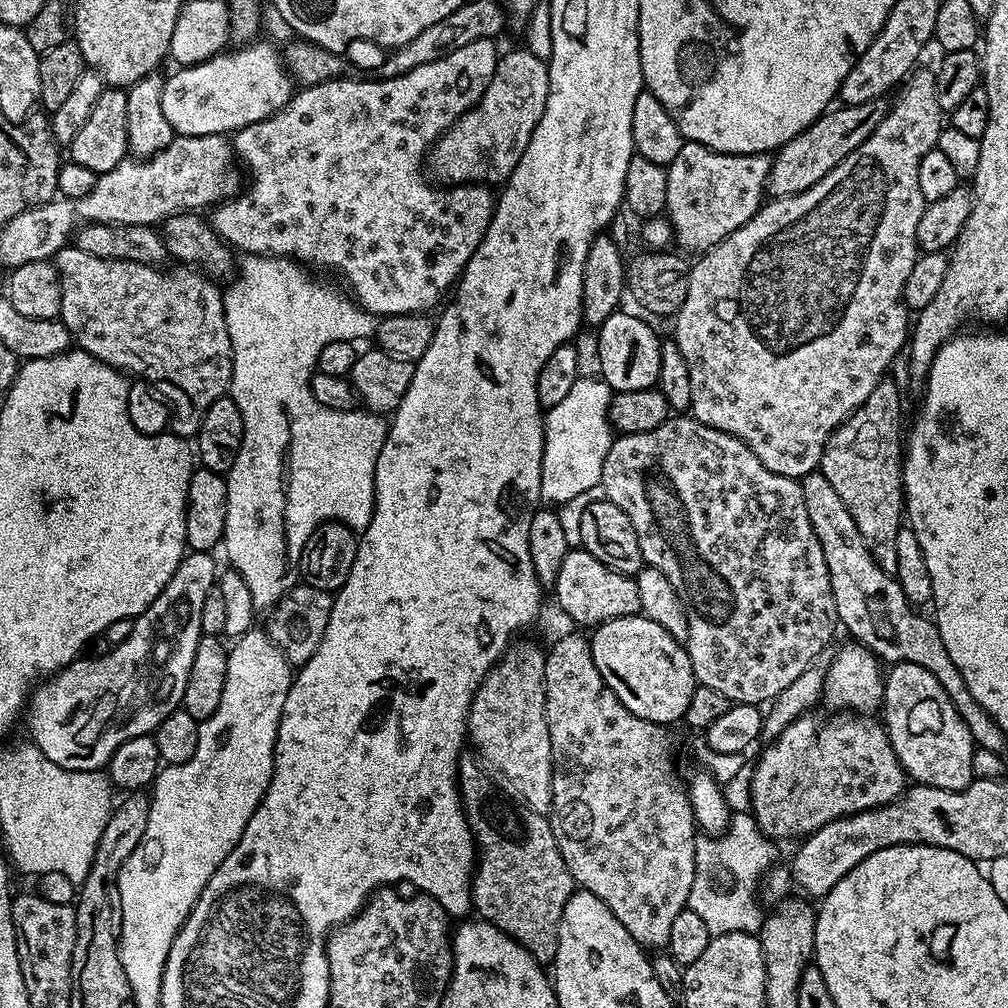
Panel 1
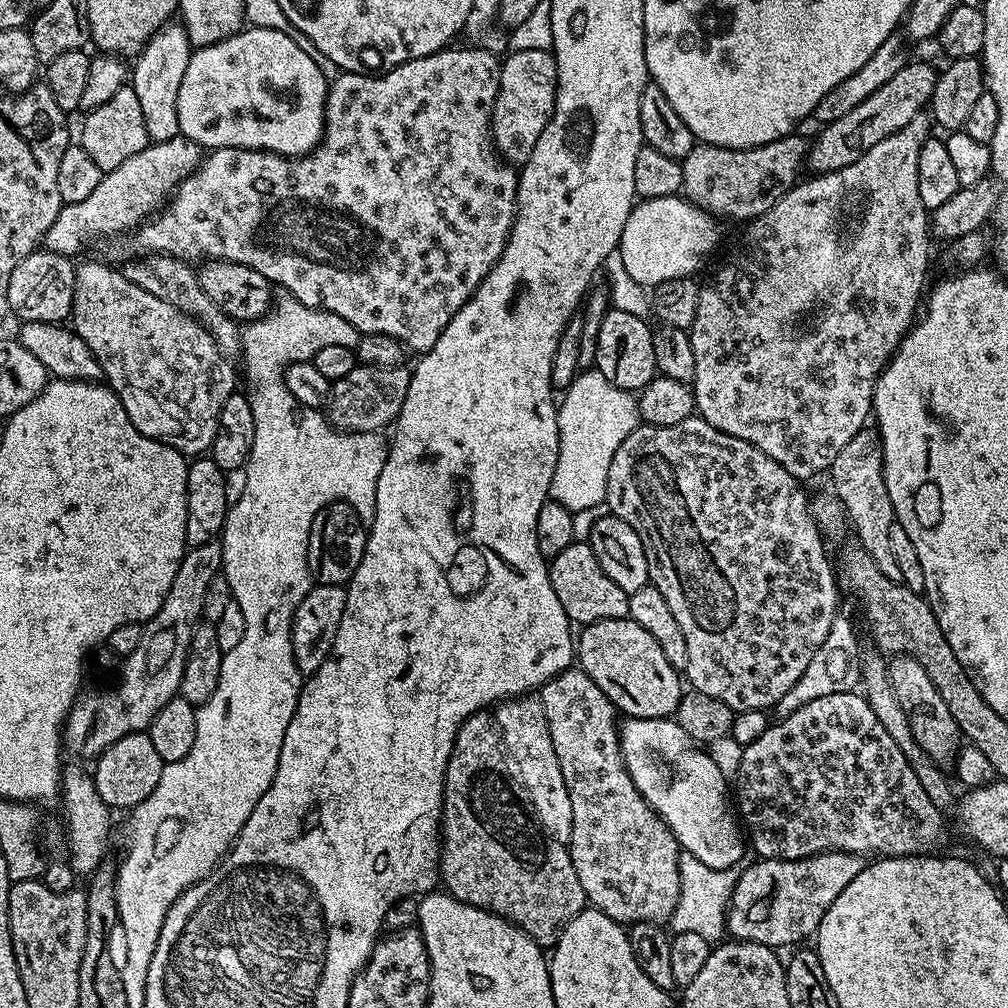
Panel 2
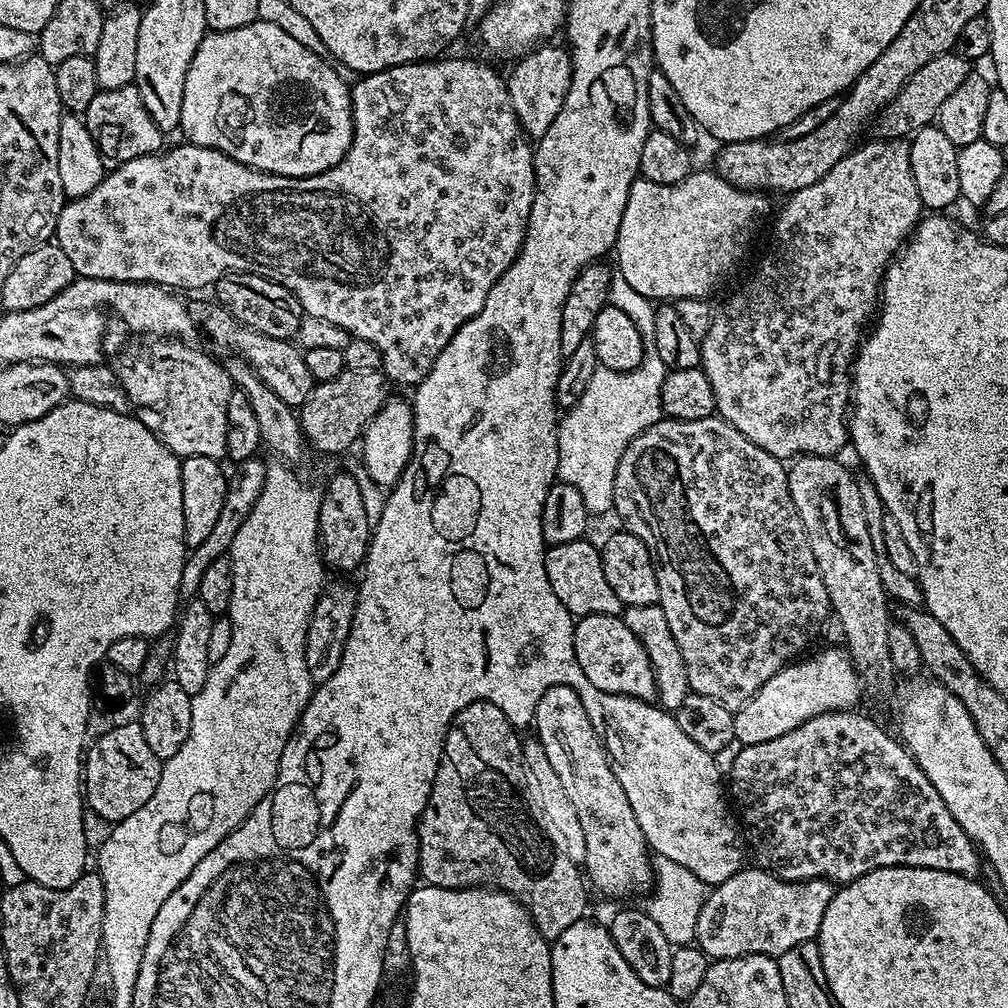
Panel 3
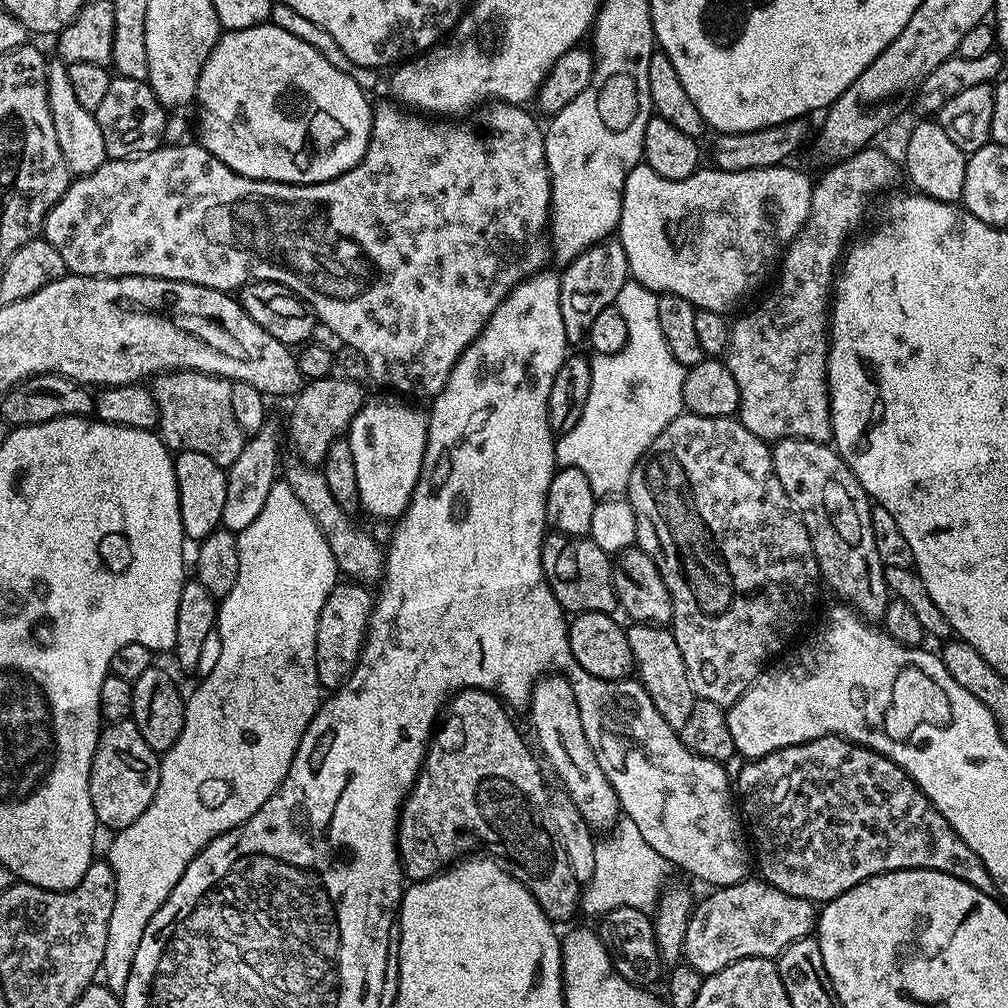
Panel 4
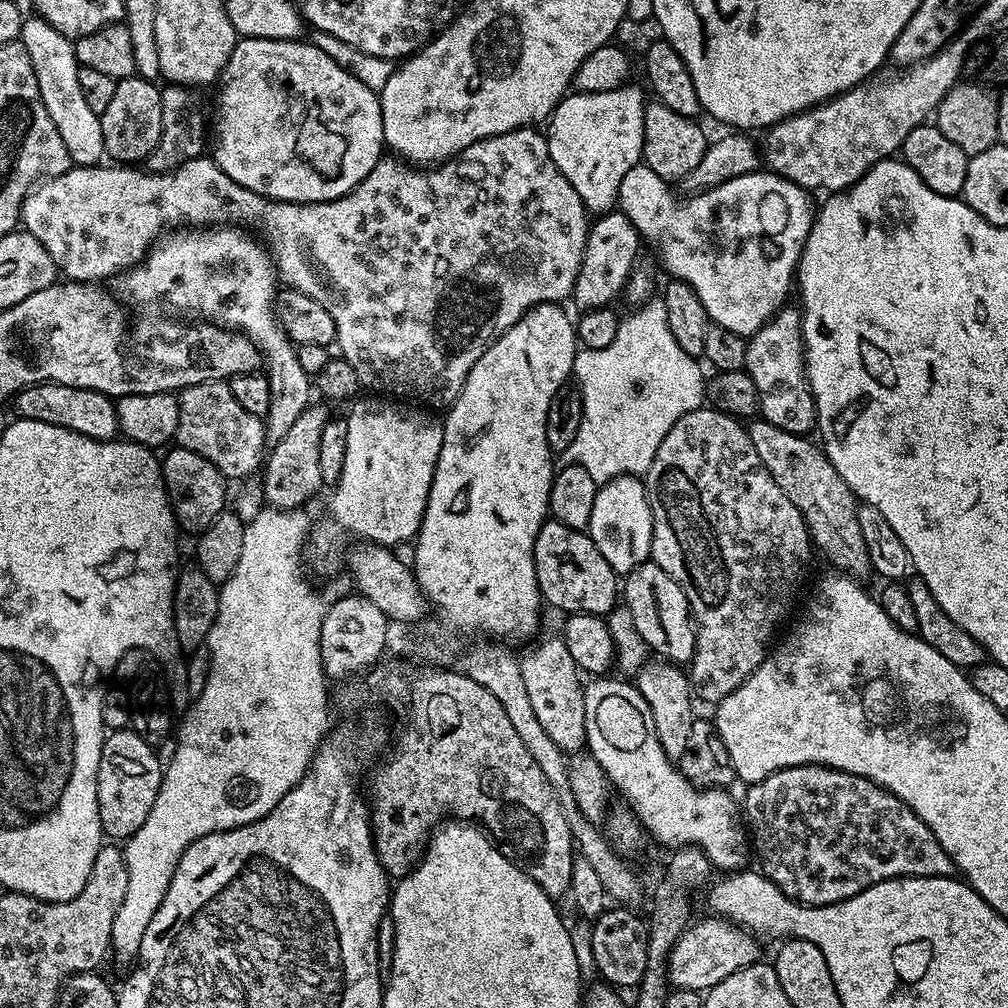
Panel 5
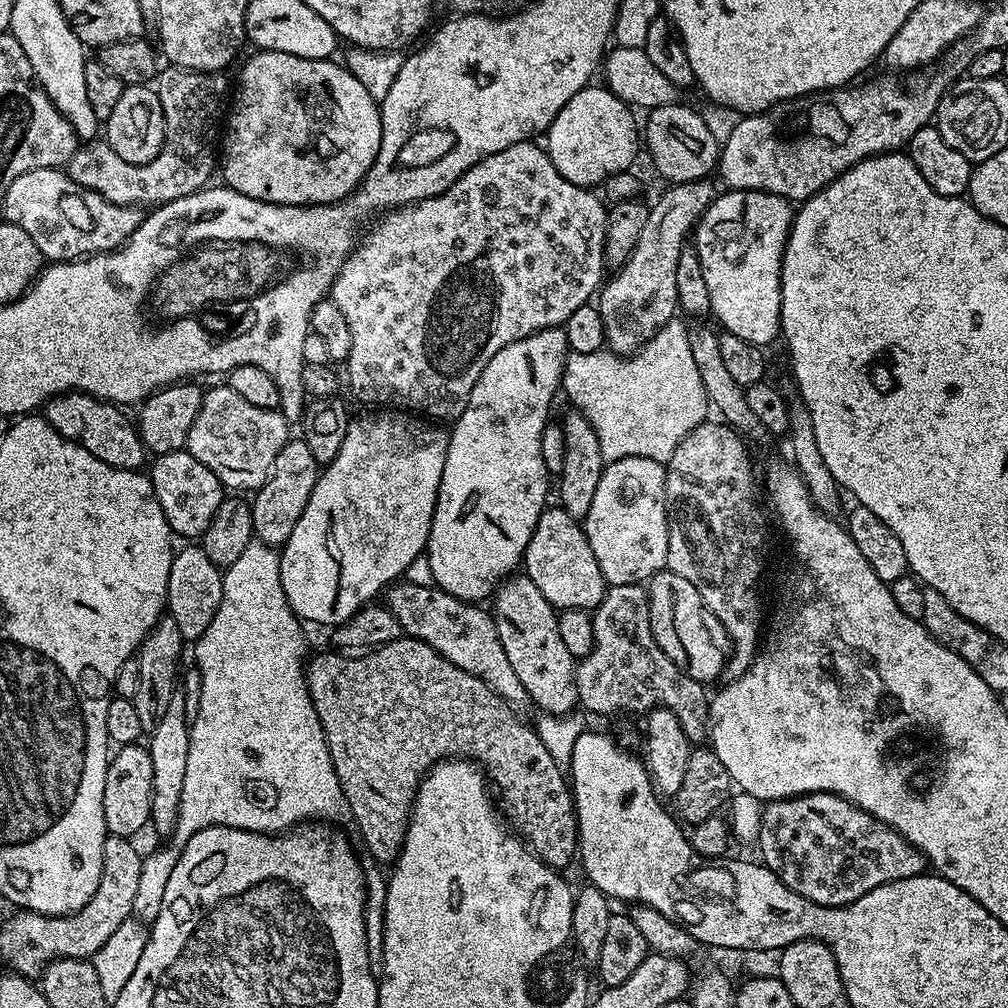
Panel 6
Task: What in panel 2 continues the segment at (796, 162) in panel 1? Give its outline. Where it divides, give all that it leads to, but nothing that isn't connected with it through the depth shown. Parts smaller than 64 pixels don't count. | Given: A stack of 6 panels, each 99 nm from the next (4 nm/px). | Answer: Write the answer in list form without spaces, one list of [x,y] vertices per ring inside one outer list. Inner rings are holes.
[[[920,60],[913,64],[912,61],[905,63],[904,68],[898,70],[898,74],[894,74],[894,78],[886,82],[886,86],[878,86],[878,90],[874,90],[874,94],[866,98],[866,102],[854,106],[854,110],[838,118],[838,122],[830,122],[819,129],[816,141],[811,141],[808,150],[807,167],[809,164],[813,173],[823,174],[837,172],[850,166],[850,162],[858,162],[858,158],[862,158],[862,154],[866,154],[870,146],[878,146],[882,138],[890,138],[890,134],[902,130],[906,122],[912,122],[929,107],[937,75],[937,69],[932,69]]]

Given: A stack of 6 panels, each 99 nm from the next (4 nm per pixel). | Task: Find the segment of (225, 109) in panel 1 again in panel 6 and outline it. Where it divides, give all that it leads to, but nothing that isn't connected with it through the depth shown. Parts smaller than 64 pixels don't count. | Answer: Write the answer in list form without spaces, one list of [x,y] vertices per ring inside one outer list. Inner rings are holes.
[[[256,50],[244,64],[240,72],[240,93],[235,93],[234,100],[226,116],[226,131],[222,136],[222,172],[223,183],[236,192],[246,194],[255,200],[266,202],[270,206],[307,206],[310,204],[334,204],[346,196],[352,195],[360,186],[367,172],[371,172],[372,164],[380,149],[382,126],[380,125],[380,106],[377,100],[366,92],[366,88],[348,72],[343,63],[335,64],[335,59],[315,60],[314,58],[298,58],[298,54],[282,54],[281,52],[265,52]]]

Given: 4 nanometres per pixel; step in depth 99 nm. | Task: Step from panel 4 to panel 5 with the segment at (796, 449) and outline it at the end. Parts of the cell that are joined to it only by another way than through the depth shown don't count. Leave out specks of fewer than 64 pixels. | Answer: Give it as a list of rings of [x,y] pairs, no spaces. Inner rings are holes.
[[[762,418],[753,419],[748,425],[748,437],[762,459],[762,464],[770,472],[790,502],[797,506],[808,527],[813,545],[833,563],[837,570],[855,579],[864,580],[872,571],[869,552],[858,523],[859,503],[841,475],[815,442],[808,441],[805,435],[784,431]]]

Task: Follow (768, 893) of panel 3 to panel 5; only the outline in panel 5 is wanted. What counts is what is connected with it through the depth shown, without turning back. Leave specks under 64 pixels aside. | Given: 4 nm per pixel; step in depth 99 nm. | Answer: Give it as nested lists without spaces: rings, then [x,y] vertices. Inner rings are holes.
[[[711,918],[689,924],[688,929],[678,938],[674,950],[668,955],[668,983],[673,989],[685,988],[698,993],[718,986],[722,978],[730,978],[738,970],[757,963],[761,959],[757,937],[733,926],[723,918]]]

